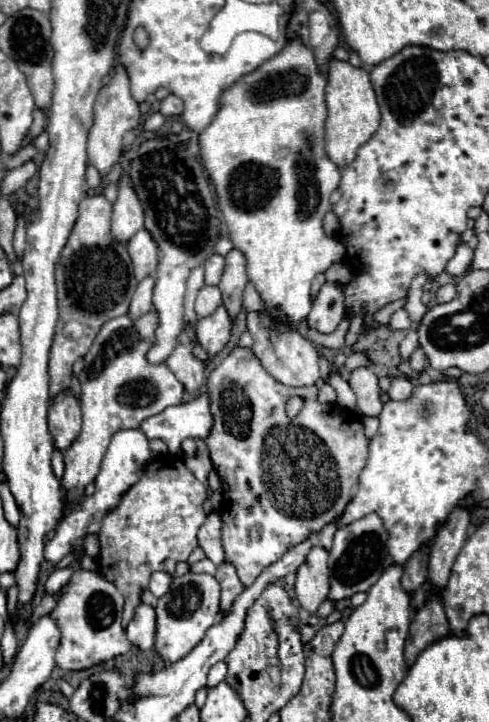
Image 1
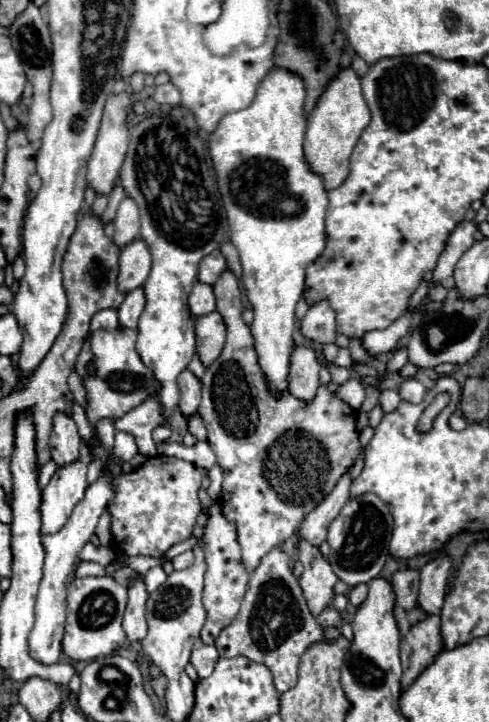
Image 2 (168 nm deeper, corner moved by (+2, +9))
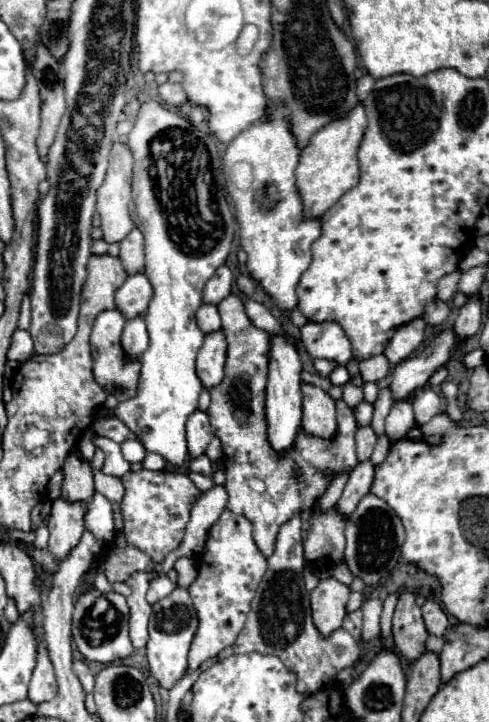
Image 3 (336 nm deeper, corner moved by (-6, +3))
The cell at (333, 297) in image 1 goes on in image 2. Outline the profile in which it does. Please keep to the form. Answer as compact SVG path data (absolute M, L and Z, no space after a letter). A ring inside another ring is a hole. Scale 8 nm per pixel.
M320 300L310 306L306 316L300 322L300 330L306 338L328 344L336 338L336 314L328 300Z

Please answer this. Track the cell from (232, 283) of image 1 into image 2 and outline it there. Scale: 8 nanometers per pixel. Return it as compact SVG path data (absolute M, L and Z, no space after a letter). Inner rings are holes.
M224 270L216 284L214 284L214 296L216 296L216 310L222 314L224 318L224 324L228 328L228 336L226 336L226 346L222 350L222 354L206 368L206 374L202 378L202 404L198 408L198 414L202 416L204 424L206 424L206 430L208 430L208 444L212 446L212 450L216 452L216 458L218 458L218 464L224 472L224 482L222 482L222 494L220 494L220 508L222 508L222 514L234 522L236 526L236 536L238 536L238 544L242 548L242 564L246 568L246 572L254 572L256 566L260 566L260 560L274 548L282 546L298 528L300 528L300 522L336 488L338 480L350 470L350 466L356 464L358 456L362 454L362 446L358 442L358 432L356 432L356 412L344 402L340 400L336 394L332 394L330 390L326 390L326 386L320 386L316 396L310 400L310 402L304 402L296 396L292 396L288 390L282 392L282 394L276 394L270 390L270 384L258 364L258 356L256 356L256 350L254 350L254 338L250 334L250 328L244 324L242 320L242 300L240 300L240 288L238 288L238 280L236 276L230 272L230 270Z

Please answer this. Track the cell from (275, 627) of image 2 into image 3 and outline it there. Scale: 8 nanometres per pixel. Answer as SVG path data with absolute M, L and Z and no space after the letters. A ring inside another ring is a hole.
M300 516L290 518L280 526L276 538L276 550L268 558L268 570L256 590L252 600L252 608L248 612L248 620L244 630L234 642L236 654L260 652L274 654L288 664L298 674L298 692L316 694L328 684L332 684L334 676L352 666L362 648L360 642L354 640L346 630L336 630L330 638L322 638L316 630L310 614L310 594L304 588L304 554L302 554L302 520Z

